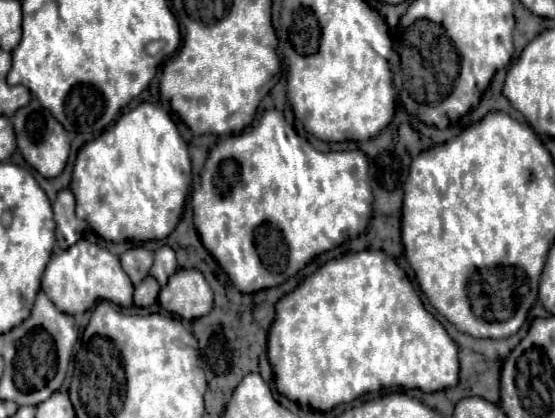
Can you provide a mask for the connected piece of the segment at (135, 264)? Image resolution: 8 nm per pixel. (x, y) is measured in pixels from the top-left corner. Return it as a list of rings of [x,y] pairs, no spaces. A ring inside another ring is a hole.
[[[130,248],[120,256],[122,270],[130,276],[134,284],[140,284],[140,280],[148,276],[152,260],[154,260],[154,254],[146,248]]]

